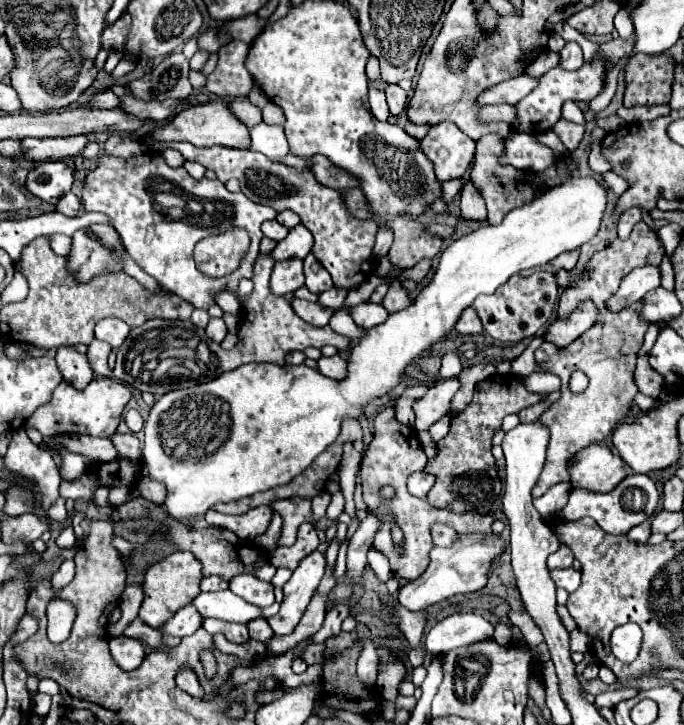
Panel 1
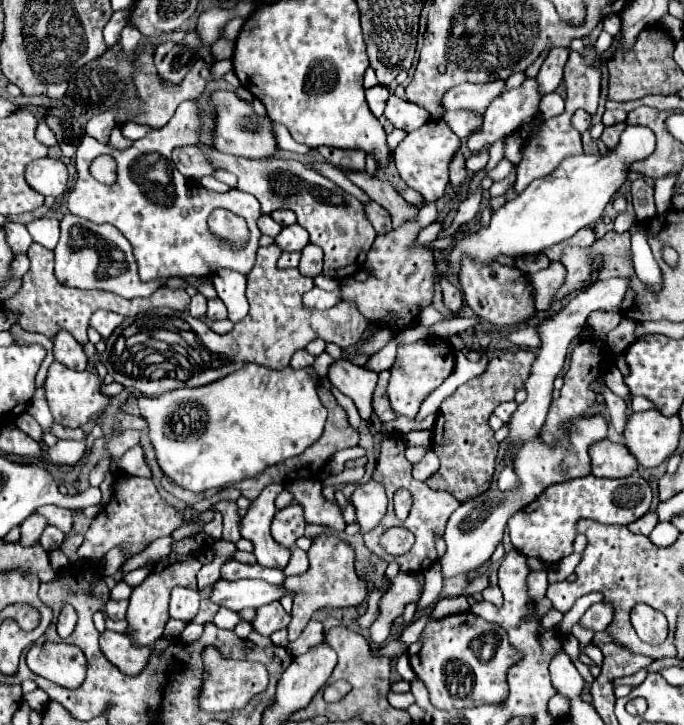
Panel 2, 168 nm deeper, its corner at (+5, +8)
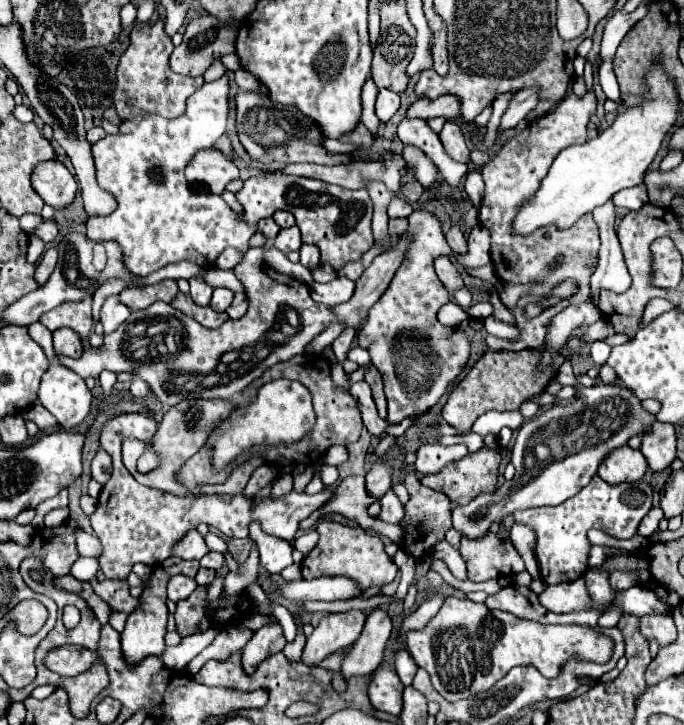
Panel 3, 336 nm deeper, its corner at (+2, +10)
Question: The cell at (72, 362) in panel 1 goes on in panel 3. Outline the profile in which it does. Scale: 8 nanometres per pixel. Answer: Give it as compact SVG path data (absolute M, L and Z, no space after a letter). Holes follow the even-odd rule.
M62 328L54 332L54 352L60 356L68 356L68 358L80 358L84 348L82 348L82 340L80 336L70 330L70 328Z

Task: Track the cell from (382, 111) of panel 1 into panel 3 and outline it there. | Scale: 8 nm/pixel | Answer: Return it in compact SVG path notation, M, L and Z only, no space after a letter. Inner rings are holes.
M382 88L376 98L376 116L380 118L380 122L388 122L398 108L400 108L400 96Z

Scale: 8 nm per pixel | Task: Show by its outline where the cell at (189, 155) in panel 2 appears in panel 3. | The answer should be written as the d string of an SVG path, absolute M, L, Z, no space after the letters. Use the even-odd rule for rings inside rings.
M200 148L186 166L186 178L206 184L214 194L222 194L226 184L238 178L238 166L216 148Z

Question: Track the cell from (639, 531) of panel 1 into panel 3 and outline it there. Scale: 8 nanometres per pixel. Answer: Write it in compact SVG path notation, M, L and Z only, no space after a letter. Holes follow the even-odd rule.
M652 508L644 518L642 518L642 524L638 526L638 534L640 536L652 536L656 530L658 530L658 524L660 524L660 520L664 518L664 512L662 512L662 508Z

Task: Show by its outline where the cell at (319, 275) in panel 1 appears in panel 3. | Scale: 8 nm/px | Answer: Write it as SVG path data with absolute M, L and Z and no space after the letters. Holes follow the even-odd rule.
M304 244L300 248L300 264L306 266L306 268L310 268L310 270L314 270L316 266L320 266L320 250L318 250L318 246Z

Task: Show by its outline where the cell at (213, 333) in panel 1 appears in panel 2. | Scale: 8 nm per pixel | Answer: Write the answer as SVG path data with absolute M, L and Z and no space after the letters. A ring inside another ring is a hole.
M219 298L209 300L207 316L209 316L211 320L223 320L223 318L227 318L227 308L225 308L225 304L223 304Z

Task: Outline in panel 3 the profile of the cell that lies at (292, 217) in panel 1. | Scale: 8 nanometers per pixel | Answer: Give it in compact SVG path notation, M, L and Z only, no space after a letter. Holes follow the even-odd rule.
M278 210L278 212L274 212L274 216L272 216L272 218L276 220L276 224L278 224L280 228L290 228L290 226L294 226L294 224L296 224L294 216L292 216L290 212L286 212L286 210Z

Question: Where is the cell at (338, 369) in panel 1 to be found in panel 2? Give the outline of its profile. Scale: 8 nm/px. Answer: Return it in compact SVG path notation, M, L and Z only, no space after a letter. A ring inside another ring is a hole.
M337 360L329 368L327 378L331 380L331 384L335 384L345 396L349 396L355 402L361 420L369 422L373 416L371 396L377 384L377 374L367 368L359 368L347 360Z

